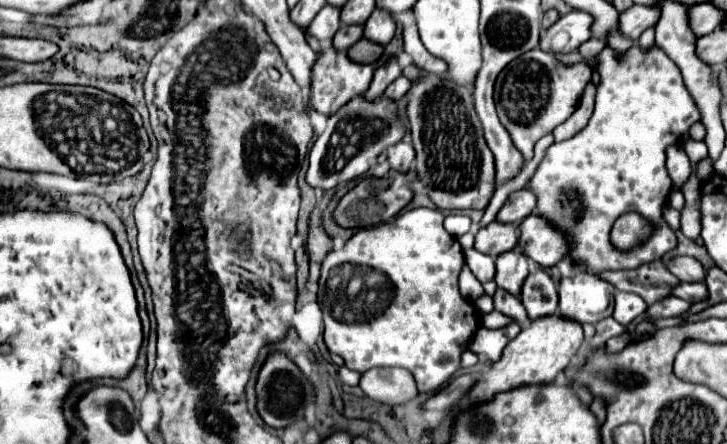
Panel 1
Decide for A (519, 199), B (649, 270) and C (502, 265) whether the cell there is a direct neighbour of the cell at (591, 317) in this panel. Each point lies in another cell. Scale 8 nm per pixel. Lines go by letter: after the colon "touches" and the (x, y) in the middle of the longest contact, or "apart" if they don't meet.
A: apart
B: touches (607, 281)
C: apart

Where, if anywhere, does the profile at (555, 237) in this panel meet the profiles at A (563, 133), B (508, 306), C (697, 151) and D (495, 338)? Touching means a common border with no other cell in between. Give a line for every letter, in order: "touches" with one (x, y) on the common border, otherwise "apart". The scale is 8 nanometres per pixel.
A: apart
B: apart
C: apart
D: apart

